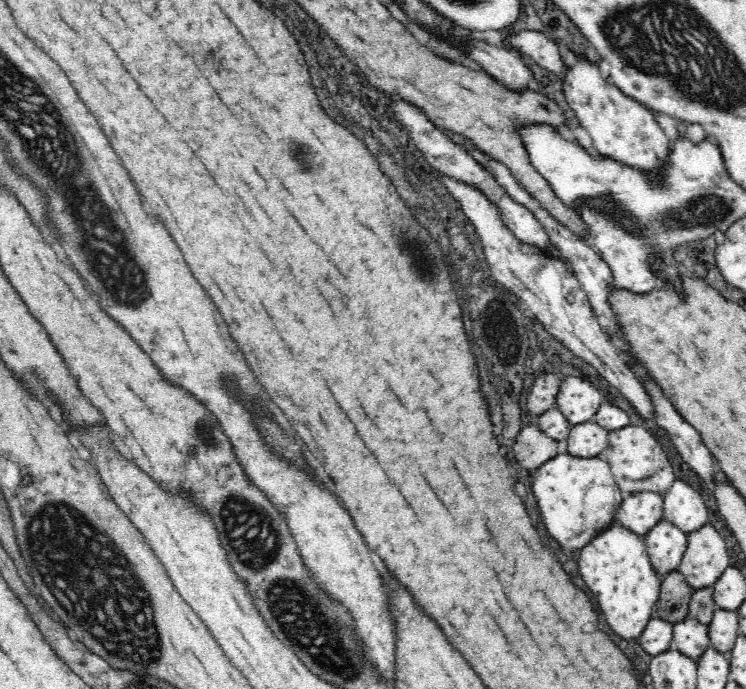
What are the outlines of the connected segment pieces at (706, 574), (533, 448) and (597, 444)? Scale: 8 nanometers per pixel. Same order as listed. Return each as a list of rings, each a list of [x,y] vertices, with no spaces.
[[[706,524],[698,532],[688,534],[688,546],[678,572],[695,591],[710,588],[729,568],[728,556],[724,538]]]
[[[536,423],[522,427],[514,442],[514,454],[522,468],[531,473],[560,453],[558,441],[546,436]]]
[[[593,420],[571,426],[566,452],[576,458],[598,457],[607,446],[609,432]]]

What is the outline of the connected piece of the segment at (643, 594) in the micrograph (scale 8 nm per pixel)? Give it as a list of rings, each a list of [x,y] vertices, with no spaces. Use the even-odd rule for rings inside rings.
[[[615,522],[582,548],[578,570],[608,626],[622,640],[638,641],[646,624],[655,616],[663,580],[649,561],[645,541]]]

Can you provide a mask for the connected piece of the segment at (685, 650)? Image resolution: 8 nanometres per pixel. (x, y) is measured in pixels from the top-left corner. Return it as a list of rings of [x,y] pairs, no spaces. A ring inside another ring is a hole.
[[[690,618],[673,625],[672,648],[690,660],[697,662],[710,646],[709,628],[706,625]]]

